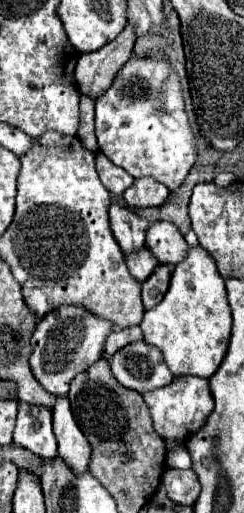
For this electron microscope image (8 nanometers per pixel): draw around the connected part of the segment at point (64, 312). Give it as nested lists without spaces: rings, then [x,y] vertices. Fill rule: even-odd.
[[[62,306],[42,318],[32,334],[30,354],[30,370],[38,384],[54,396],[66,396],[70,380],[102,358],[102,346],[112,328],[114,326],[108,320],[88,316],[88,312],[78,306]]]

